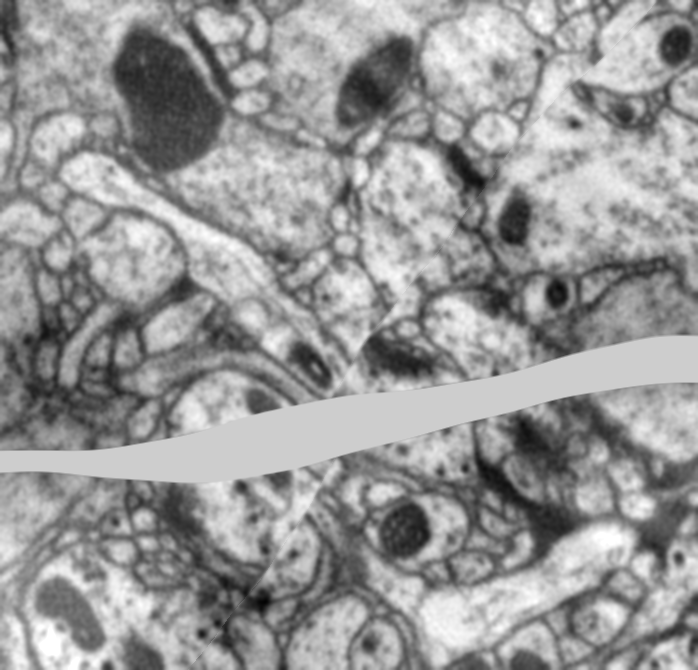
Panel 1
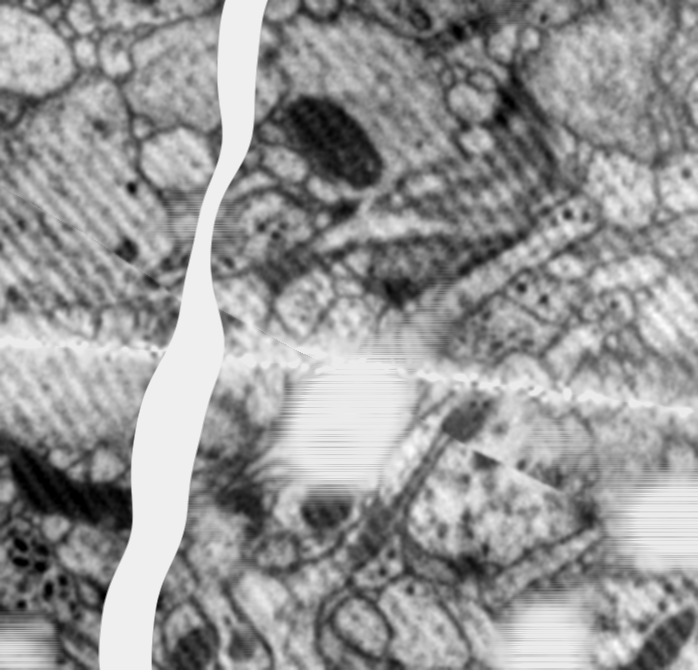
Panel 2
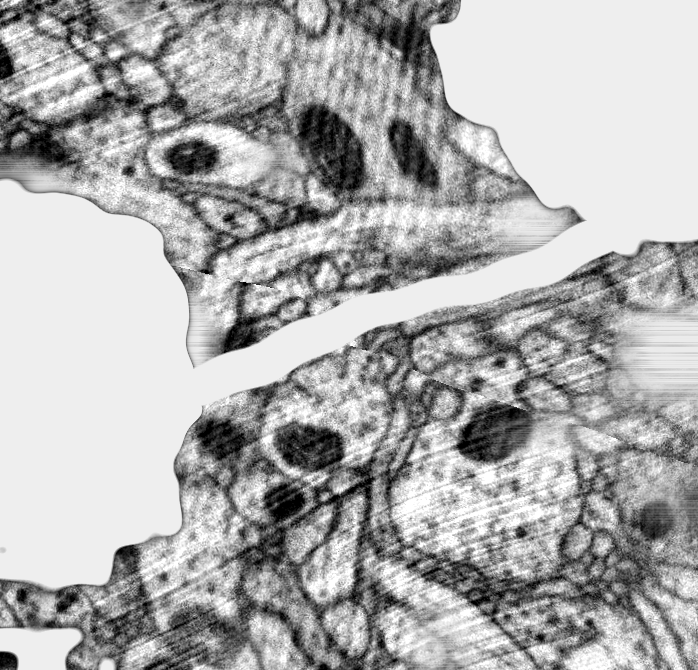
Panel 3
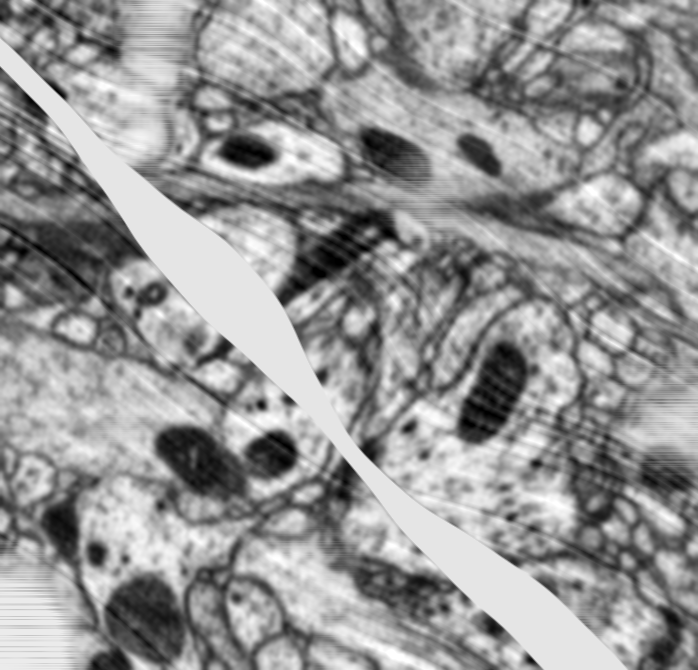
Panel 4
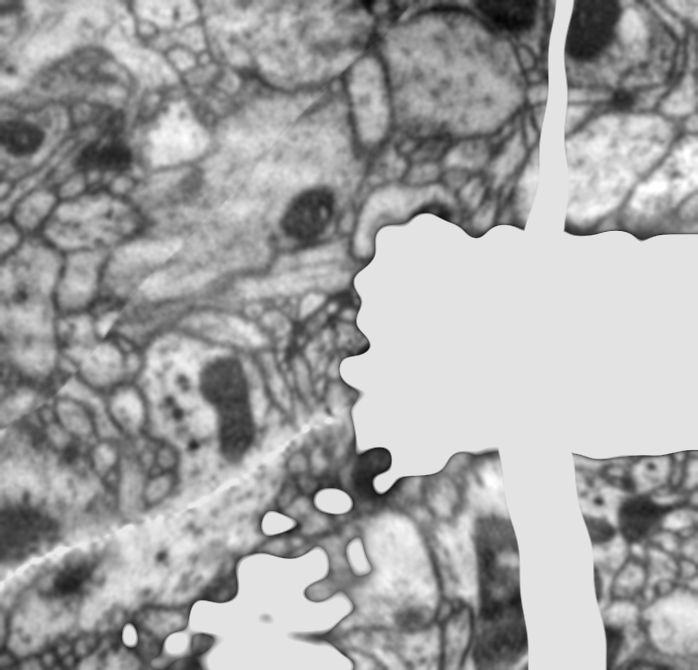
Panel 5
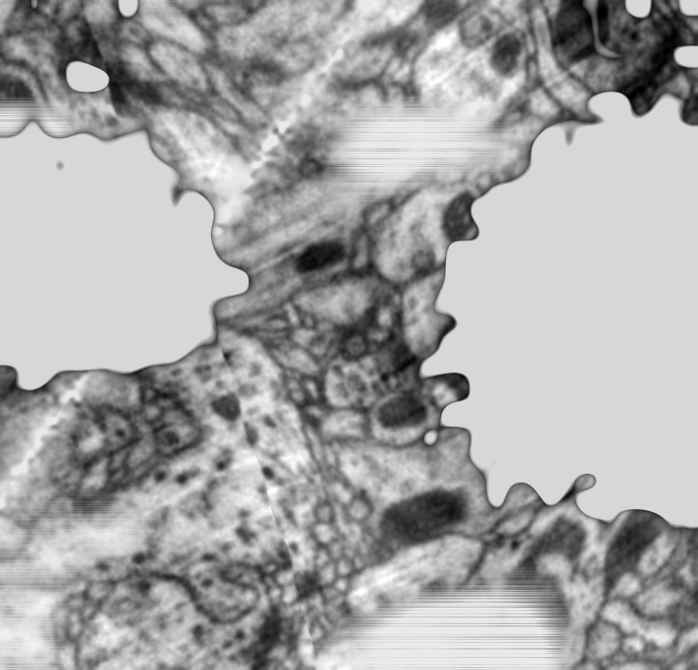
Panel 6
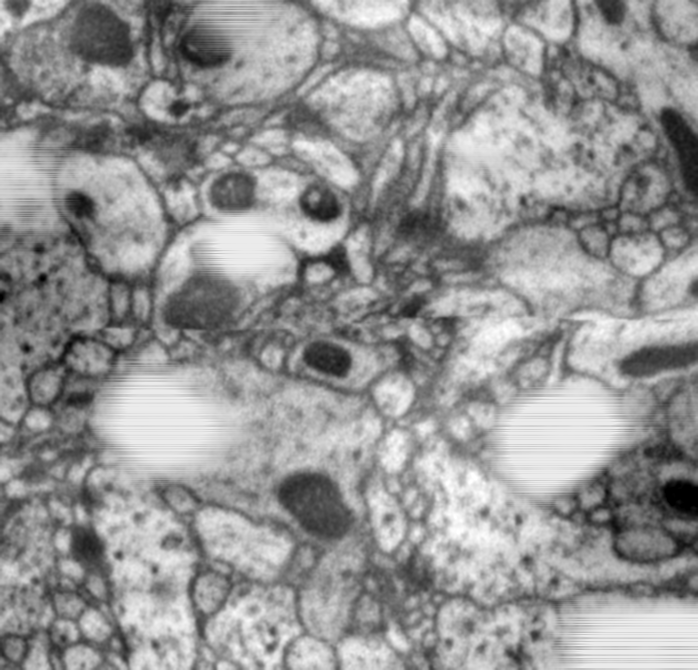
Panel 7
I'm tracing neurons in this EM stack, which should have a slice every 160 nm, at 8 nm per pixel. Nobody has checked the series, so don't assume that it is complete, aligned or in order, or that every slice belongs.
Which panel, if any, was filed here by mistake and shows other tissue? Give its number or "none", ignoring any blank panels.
none

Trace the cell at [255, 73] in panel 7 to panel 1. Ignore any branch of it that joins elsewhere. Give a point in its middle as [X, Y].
[479, 63]

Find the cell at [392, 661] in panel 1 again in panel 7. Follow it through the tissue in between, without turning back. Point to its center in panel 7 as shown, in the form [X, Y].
[310, 659]

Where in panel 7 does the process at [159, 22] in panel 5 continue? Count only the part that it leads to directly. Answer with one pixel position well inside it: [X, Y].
[554, 20]

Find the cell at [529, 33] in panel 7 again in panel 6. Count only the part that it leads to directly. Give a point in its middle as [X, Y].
[180, 66]

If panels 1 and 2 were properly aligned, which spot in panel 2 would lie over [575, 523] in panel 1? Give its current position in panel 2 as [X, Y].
[120, 490]

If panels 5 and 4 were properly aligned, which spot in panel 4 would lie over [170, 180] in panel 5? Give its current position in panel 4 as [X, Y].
[561, 170]

